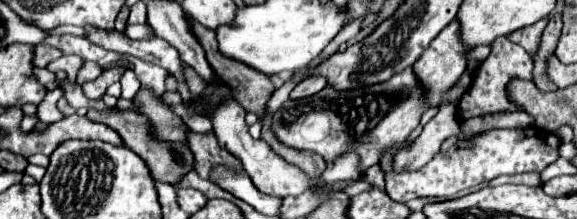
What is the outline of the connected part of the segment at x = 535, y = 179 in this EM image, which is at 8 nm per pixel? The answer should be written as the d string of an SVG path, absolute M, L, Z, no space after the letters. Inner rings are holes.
M526 172L526 174L514 174L514 176L500 176L494 182L490 182L490 186L496 184L526 184L526 186L538 186L540 184L540 174L538 172Z

